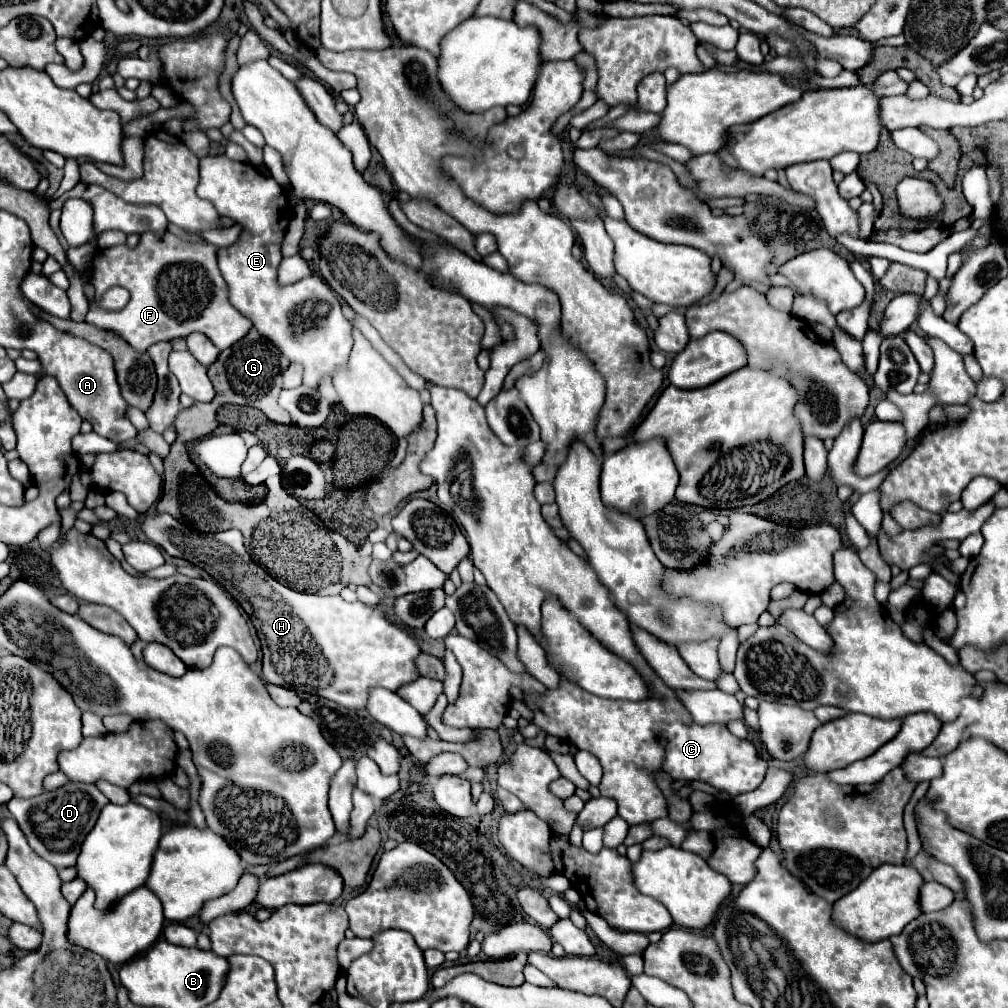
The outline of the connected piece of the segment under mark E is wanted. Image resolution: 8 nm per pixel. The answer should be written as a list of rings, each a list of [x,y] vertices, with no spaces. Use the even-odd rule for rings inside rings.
[[[209,154],[201,158],[199,168],[201,168],[201,182],[197,186],[197,194],[209,200],[221,216],[229,216],[243,226],[243,232],[235,244],[217,250],[217,264],[229,288],[229,302],[245,318],[253,322],[253,326],[257,328],[257,332],[261,332],[261,336],[273,340],[273,344],[277,344],[277,350],[291,364],[301,364],[303,384],[317,390],[323,376],[331,376],[333,372],[345,368],[353,346],[353,336],[351,336],[353,326],[341,312],[339,296],[319,276],[312,275],[289,286],[281,286],[277,280],[277,268],[281,262],[281,240],[285,236],[293,212],[286,190],[283,190],[271,176],[267,178],[255,172],[251,164],[233,162],[225,154],[217,154],[217,156]]]

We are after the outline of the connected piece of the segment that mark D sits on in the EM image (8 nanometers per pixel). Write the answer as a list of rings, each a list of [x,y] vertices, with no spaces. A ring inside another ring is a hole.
[[[69,782],[57,790],[43,792],[35,798],[13,798],[7,802],[7,810],[21,826],[27,840],[31,840],[33,852],[57,868],[75,866],[81,842],[91,832],[99,812],[109,800],[95,784]]]

